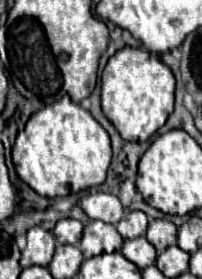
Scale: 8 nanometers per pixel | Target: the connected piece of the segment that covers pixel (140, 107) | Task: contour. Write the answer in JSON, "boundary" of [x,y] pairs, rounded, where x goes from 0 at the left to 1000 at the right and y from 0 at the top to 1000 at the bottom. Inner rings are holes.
{"boundary":[[[688,168],[589,176],[520,233],[500,269],[500,384],[619,505],[728,505],[797,462],[856,398],[866,276],[777,204]]]}

